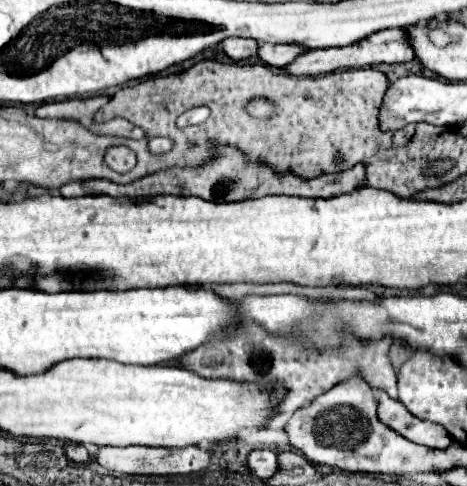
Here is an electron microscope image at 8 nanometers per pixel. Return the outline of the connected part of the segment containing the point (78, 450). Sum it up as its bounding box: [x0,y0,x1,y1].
[64,443,88,463]

